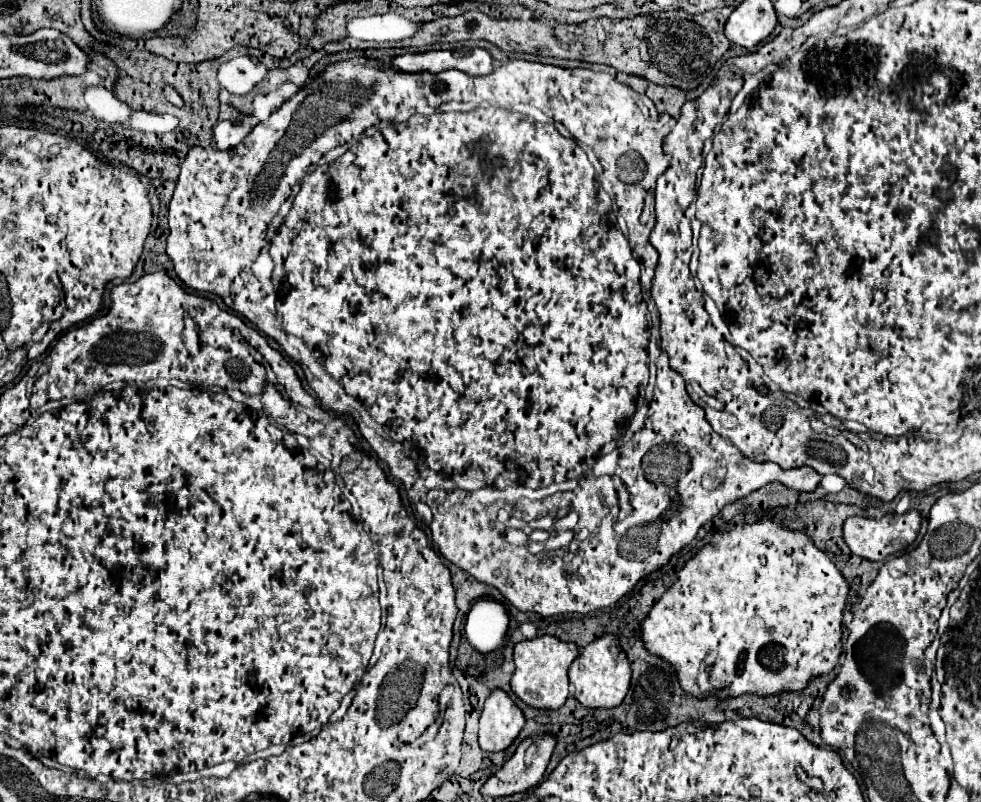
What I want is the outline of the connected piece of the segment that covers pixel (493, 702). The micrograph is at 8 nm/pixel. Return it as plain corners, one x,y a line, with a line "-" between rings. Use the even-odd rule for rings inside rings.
492,690
480,716
478,744
484,752
502,752
516,740
522,726
522,710
508,698
504,690

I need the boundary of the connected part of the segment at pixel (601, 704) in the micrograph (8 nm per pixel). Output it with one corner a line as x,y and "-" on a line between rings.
606,634
586,648
580,650
580,656
572,662
568,678
574,686
574,698
586,706
586,708
614,708
620,704
628,692
630,686
630,664
624,652
620,652
620,646
616,644
616,636

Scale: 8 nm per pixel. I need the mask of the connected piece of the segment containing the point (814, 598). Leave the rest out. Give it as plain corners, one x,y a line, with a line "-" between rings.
758,520
758,522
742,522
742,524
736,524
732,530
728,531
715,531
712,534
712,540
710,544
706,544
696,556
692,556
680,570
678,570
678,578
676,582
662,594
662,598
650,608
648,616
640,622
640,640
644,642
644,648
652,654
652,656
658,656
662,658
664,662
668,662
674,670
674,674
678,676
678,682
682,686
682,690
686,694
690,694
692,698
698,696
698,686
696,686
696,674
698,674
698,668
702,664
702,658
704,654
708,654
710,646
714,650
720,648
718,652
718,658
716,662
708,668
708,678
710,678
710,684
712,684
712,690
718,698
726,700
726,698
738,698
742,694
756,694
760,698
768,698
768,696
778,696
782,692
802,692
808,682
812,678
818,678
818,676
826,676
834,670
836,662
838,662
838,656
842,652
842,644
840,644
840,638
842,638
842,630
840,630
840,624
842,624
842,612
844,612
844,606
846,606
846,596
848,596
848,582
844,580
842,572
834,566
834,562
820,550
814,546
812,538
808,538
808,534
804,532
794,532
794,530
788,530
788,528
782,528
770,520

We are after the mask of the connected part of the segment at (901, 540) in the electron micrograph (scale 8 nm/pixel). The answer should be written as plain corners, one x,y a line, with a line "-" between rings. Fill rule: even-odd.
910,510
906,514
900,514
900,516
898,514
886,514
880,520
854,516
854,518
848,518
844,522
844,540
856,556
866,558
866,560
884,560
886,556
908,548
916,540
918,530
920,530
920,522
922,522
922,518
916,510

